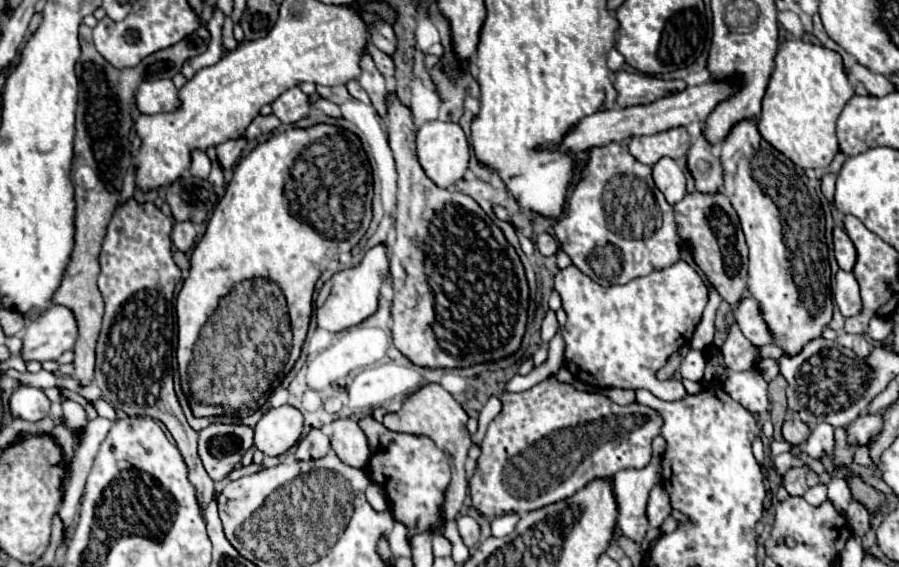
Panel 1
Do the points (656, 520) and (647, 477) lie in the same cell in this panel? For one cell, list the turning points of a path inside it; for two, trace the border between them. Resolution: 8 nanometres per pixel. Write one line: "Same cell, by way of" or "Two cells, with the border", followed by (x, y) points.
Two cells, with the border (651, 527), (647, 515), (649, 495), (652, 491), (652, 488), (656, 484), (661, 483)

